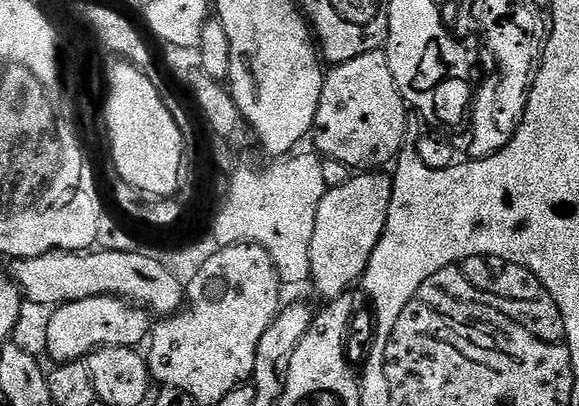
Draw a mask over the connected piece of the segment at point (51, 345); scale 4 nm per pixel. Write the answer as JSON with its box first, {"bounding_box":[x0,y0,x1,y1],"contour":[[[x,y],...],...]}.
{"bounding_box":[44,294,154,364],"contour":[[[110,294],[65,302],[49,314],[52,315],[49,316],[48,327],[44,330],[44,346],[53,358],[51,361],[56,364],[87,359],[92,351],[103,346],[139,347],[139,342],[149,341],[150,331],[154,326],[147,309]]]}

